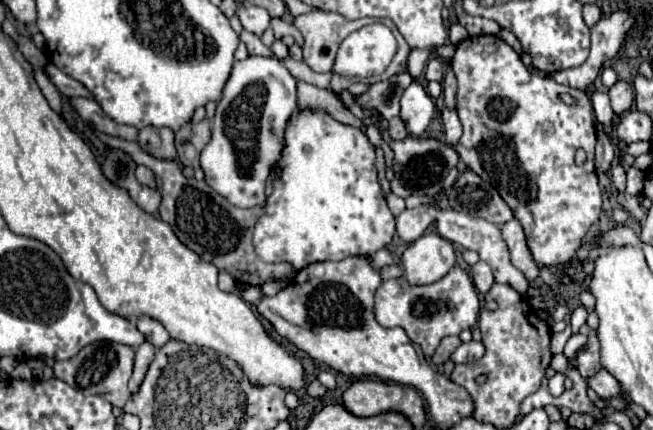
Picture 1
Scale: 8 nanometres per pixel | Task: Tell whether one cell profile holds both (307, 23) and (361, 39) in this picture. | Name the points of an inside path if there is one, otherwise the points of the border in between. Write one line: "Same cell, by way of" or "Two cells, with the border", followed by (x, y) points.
Two cells, with the border (331, 71), (340, 44), (342, 44), (342, 42), (352, 32), (355, 32), (356, 30), (363, 28), (365, 25), (376, 23), (378, 20)

